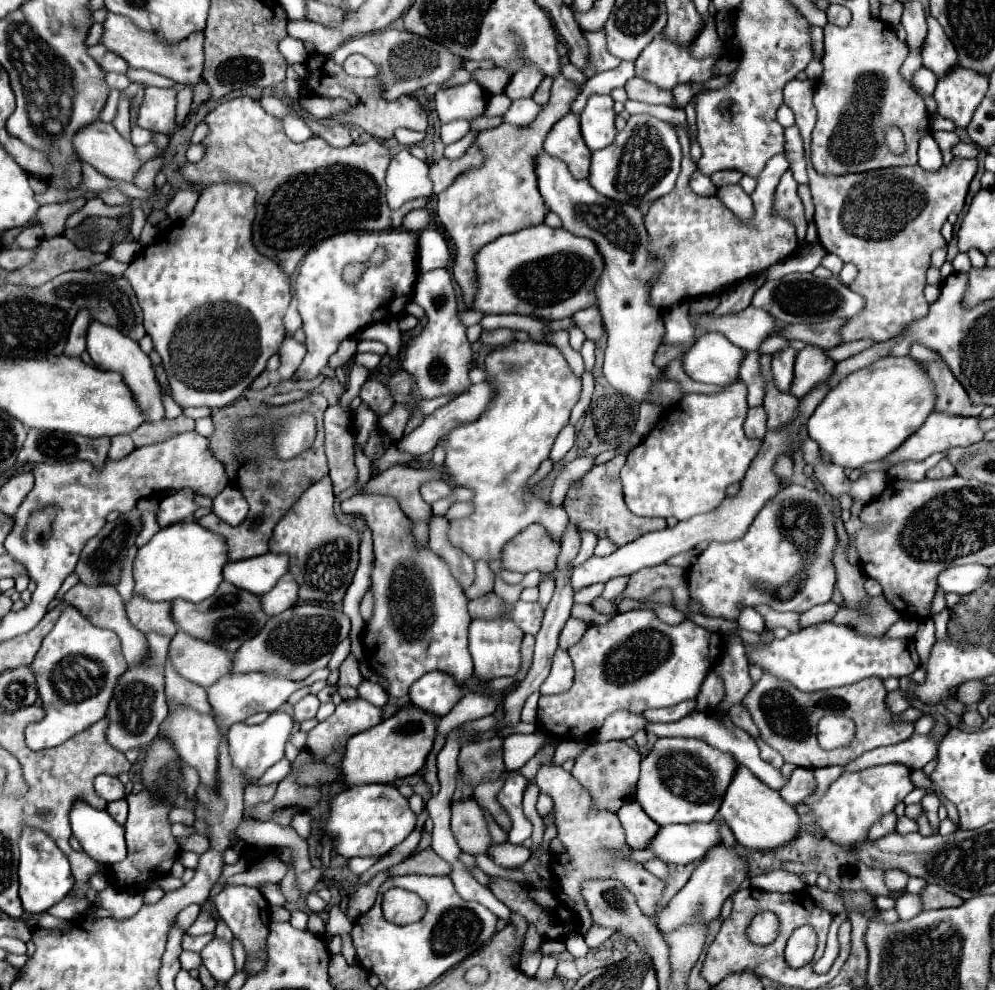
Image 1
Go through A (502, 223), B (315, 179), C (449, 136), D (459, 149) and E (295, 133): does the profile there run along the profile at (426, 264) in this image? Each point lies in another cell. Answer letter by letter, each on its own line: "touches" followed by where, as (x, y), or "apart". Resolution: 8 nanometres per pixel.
A: touches (448, 242)
B: apart
C: apart
D: apart
E: apart

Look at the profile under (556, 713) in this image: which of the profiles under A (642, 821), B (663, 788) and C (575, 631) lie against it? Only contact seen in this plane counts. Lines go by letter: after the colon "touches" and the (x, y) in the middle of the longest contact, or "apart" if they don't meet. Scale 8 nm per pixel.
A: apart
B: apart
C: touches (580, 638)

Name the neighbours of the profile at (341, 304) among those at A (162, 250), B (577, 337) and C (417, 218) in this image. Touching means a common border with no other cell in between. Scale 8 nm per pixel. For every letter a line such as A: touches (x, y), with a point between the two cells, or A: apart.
A: touches (292, 288)
B: apart
C: touches (408, 231)

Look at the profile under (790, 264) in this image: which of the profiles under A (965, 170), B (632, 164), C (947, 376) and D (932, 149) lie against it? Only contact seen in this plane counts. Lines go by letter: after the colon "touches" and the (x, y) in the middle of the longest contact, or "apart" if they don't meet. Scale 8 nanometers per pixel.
A: touches (822, 246)
B: apart
C: apart
D: apart

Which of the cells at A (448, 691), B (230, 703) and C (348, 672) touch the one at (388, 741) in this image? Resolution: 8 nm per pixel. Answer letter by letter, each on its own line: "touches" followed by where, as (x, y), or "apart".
A: touches (421, 709)
B: apart
C: apart

